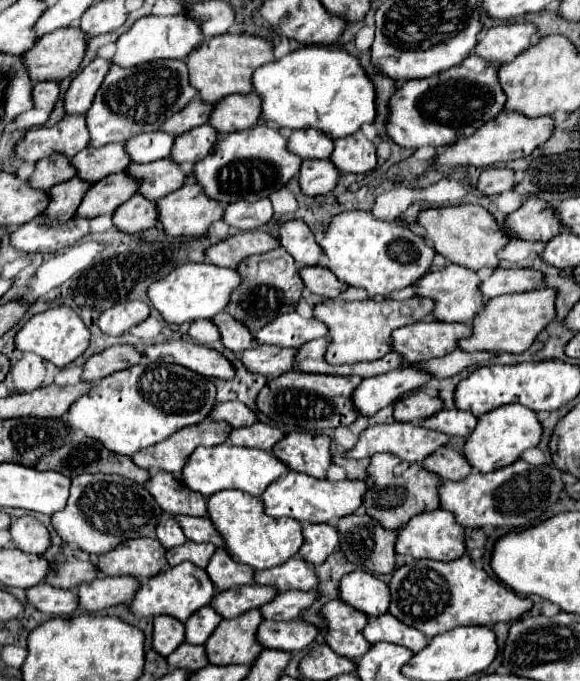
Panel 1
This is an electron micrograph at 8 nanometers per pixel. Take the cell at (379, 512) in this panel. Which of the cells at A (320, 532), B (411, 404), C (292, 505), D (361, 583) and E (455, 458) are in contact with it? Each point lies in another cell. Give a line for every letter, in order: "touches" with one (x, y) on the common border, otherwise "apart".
A: apart
B: apart
C: touches (364, 495)
D: apart
E: touches (431, 471)

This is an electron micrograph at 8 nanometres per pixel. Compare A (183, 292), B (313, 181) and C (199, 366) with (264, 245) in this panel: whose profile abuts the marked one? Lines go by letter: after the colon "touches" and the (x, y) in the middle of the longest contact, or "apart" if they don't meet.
A: touches (220, 265)
B: apart
C: apart

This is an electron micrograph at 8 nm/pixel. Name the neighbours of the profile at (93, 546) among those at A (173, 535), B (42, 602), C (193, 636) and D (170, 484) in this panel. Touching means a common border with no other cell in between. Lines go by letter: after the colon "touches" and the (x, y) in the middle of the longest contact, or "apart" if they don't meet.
A: touches (158, 524)
B: apart
C: apart
D: touches (155, 499)

